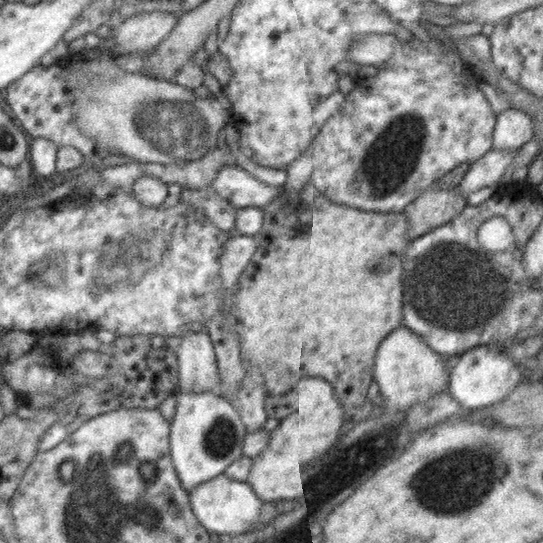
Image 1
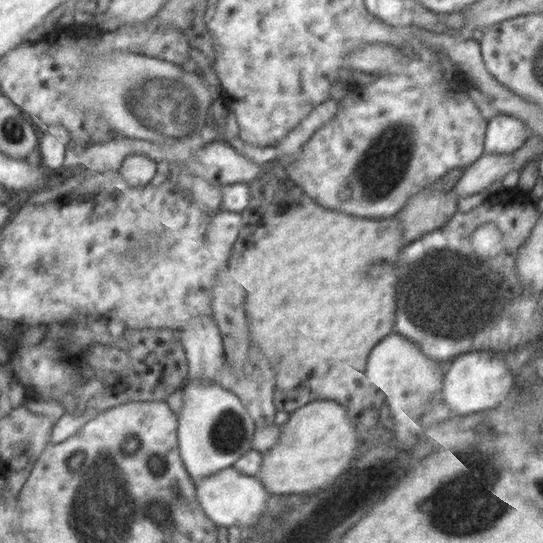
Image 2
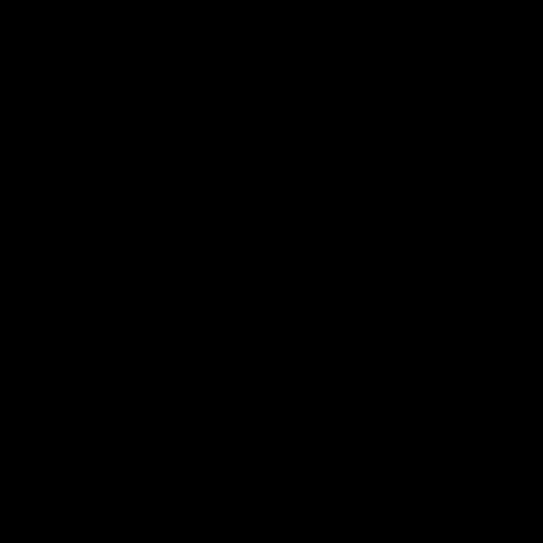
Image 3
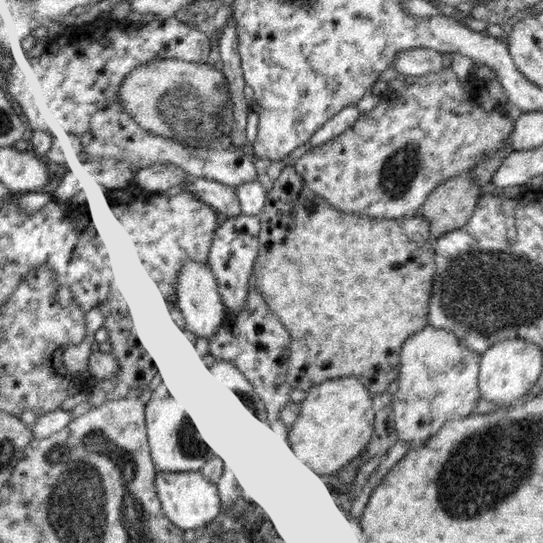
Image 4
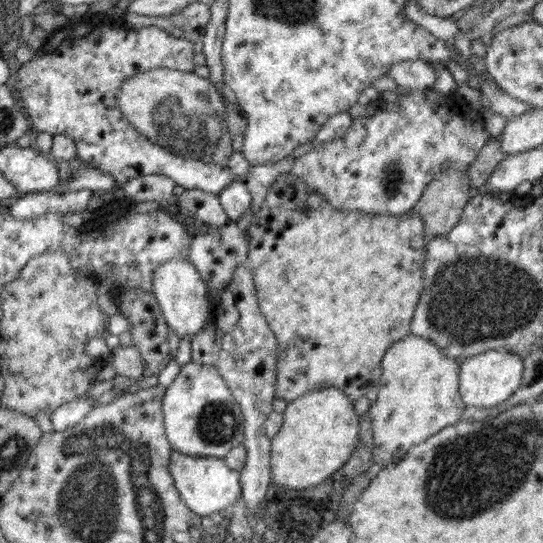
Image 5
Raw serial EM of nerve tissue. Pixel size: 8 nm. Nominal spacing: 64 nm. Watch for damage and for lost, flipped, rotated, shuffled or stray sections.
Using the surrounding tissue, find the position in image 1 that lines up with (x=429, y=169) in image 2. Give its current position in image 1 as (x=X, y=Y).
(x=437, y=163)

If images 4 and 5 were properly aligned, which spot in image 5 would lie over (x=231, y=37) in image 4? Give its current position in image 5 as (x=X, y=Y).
(x=216, y=46)

